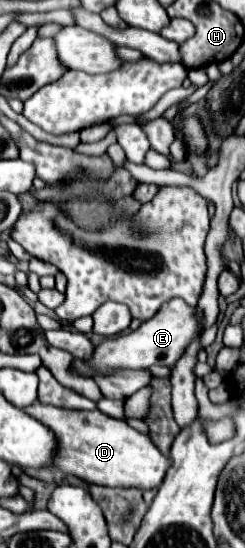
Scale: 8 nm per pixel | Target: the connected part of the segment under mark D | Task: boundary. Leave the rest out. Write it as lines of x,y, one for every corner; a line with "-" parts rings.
39,401
25,411
55,431
61,447
57,451
55,465
67,475
75,475
87,483
147,491
157,489
171,467
169,455
161,453
149,435
143,435
125,421
113,419
101,411
71,413
69,409
51,409
47,405
39,405

